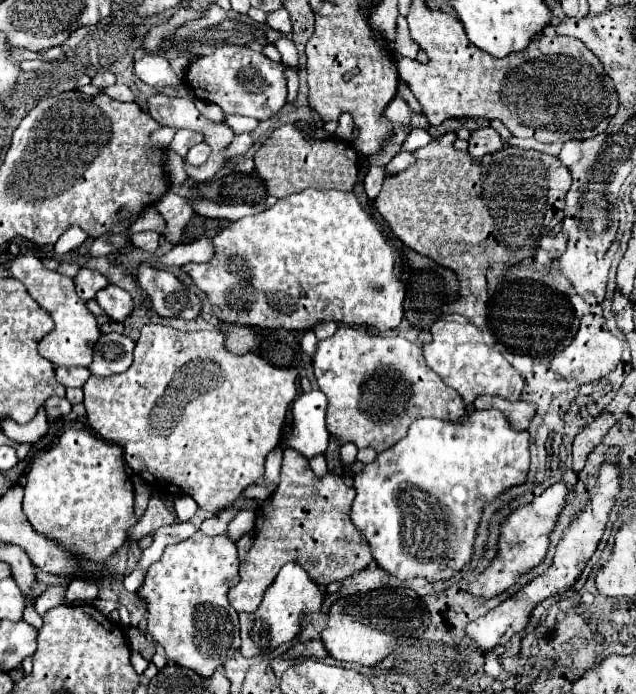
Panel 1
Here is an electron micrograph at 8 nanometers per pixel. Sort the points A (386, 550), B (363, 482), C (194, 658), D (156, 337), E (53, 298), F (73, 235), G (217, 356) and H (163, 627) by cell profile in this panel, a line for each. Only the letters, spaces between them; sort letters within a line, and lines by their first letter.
A B
C H
D G
E
F

